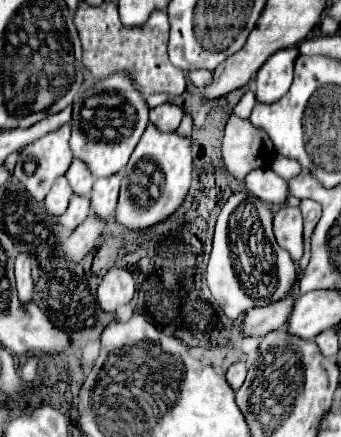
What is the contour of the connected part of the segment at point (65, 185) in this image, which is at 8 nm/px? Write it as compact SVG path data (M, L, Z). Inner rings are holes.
M61 176L53 184L49 194L45 196L45 208L47 208L47 212L53 214L53 216L61 216L67 210L67 204L69 204L71 196L73 196L73 192L69 188L69 182L67 182L65 176Z

